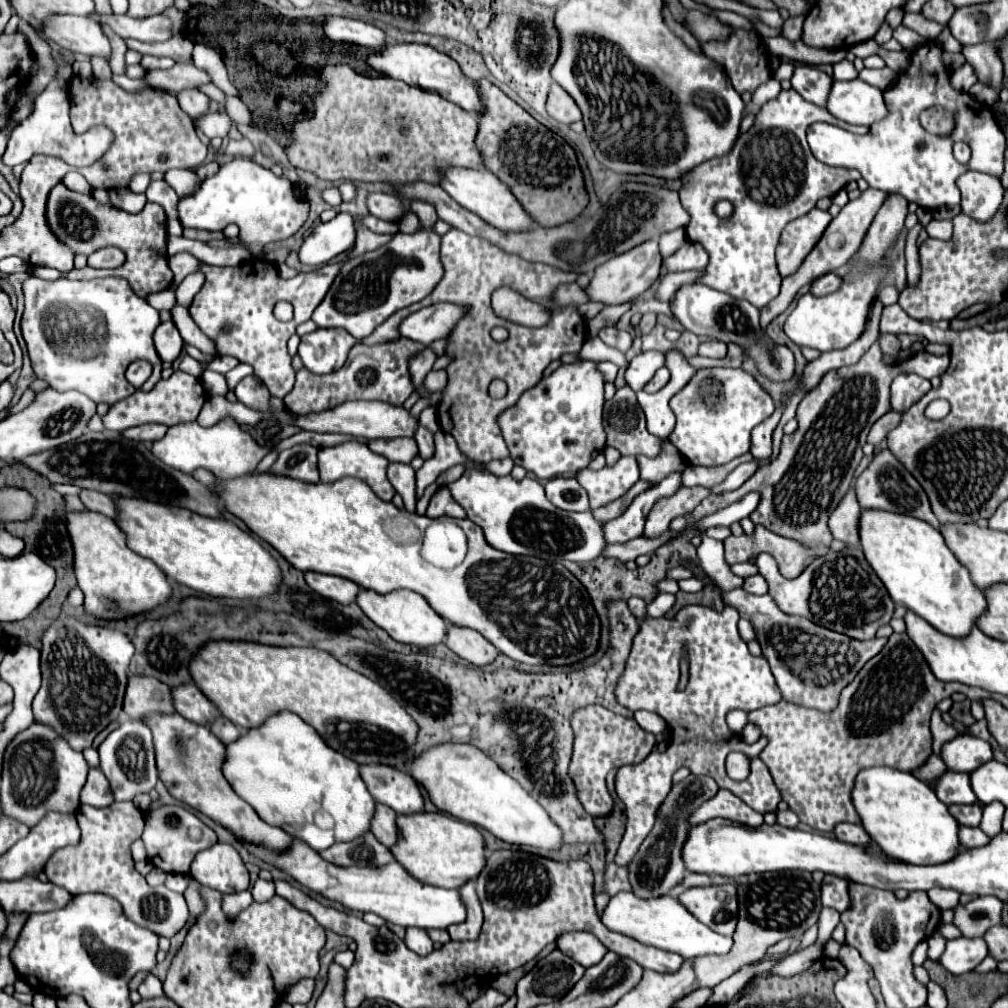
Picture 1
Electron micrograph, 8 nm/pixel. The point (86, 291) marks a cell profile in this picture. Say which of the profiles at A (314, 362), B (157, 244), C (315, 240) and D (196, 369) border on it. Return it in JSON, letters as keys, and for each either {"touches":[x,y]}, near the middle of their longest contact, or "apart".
{"A":"apart","B":{"touches":[109,276]},"C":"apart","D":"apart"}

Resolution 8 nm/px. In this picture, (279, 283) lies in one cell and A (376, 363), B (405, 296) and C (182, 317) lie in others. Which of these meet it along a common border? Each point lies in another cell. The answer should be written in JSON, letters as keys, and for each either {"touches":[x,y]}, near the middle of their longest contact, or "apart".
{"A":{"touches":[293,385]},"B":{"touches":[327,290]},"C":{"touches":[202,331]}}

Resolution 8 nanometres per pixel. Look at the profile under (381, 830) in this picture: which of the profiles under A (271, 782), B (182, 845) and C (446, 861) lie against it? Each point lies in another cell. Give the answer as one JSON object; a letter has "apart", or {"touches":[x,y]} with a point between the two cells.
{"A":{"touches":[372,817]},"B":"apart","C":{"touches":[398,832]}}

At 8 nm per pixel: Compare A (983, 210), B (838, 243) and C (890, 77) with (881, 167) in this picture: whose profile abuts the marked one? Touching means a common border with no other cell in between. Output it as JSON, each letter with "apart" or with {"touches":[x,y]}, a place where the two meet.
{"A":{"touches":[971,170]},"B":{"touches":[878,189]},"C":{"touches":[893,84]}}

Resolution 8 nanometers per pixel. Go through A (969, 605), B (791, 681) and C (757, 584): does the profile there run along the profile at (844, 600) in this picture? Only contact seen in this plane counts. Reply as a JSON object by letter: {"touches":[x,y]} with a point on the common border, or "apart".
{"A":{"touches":[877,575]},"B":{"touches":[815,622]},"C":{"touches":[765,581]}}

